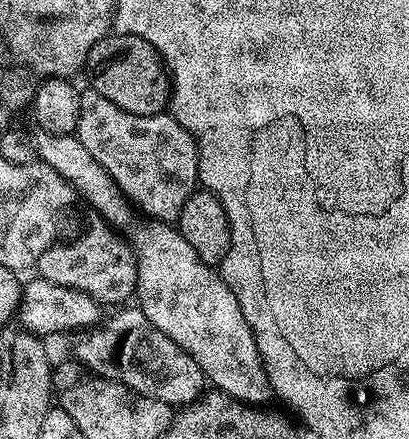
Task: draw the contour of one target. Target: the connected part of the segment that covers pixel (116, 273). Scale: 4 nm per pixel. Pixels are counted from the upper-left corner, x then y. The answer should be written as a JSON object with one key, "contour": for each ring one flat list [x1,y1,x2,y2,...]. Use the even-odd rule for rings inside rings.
{"contour":[[99,223,91,229,86,229,79,235,75,241,59,240,57,243,50,245,48,251,44,251,44,255,40,255,36,266,37,276,48,279,52,283,60,283,60,287,72,287,76,291,84,291,88,295,92,295,92,299,96,299,98,304,103,307,121,306,123,303,135,296,138,288,138,254,135,246,130,245,121,237,121,232,115,231,109,224]]}

